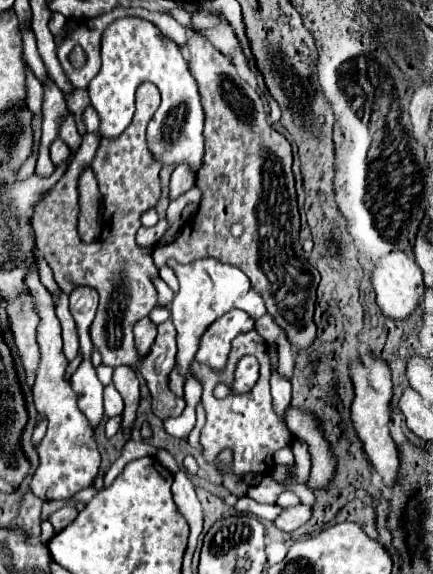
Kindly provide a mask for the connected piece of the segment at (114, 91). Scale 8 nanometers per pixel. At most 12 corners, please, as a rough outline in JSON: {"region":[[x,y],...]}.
{"region":[[144,18],[104,30],[88,84],[100,138],[132,120],[142,82],[162,92],[146,130],[164,166],[204,156],[204,108],[182,50]]}

